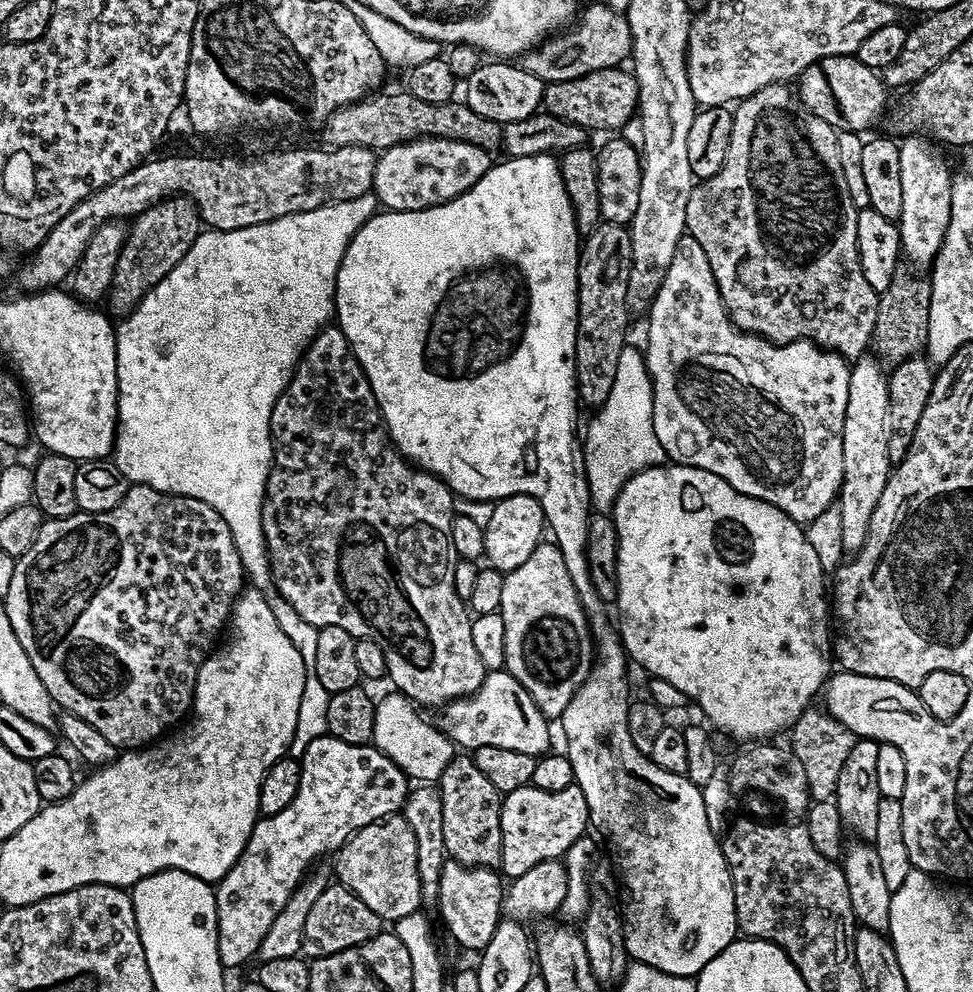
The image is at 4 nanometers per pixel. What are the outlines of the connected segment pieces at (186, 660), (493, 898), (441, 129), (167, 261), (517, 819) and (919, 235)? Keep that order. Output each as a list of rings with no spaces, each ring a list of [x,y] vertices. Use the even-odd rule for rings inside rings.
[[[132,484],[114,510],[77,510],[73,516],[66,518],[45,519],[44,525],[38,530],[38,538],[34,538],[34,546],[30,546],[30,550],[16,560],[10,586],[2,593],[2,607],[6,610],[6,618],[10,618],[10,626],[14,626],[14,634],[18,634],[18,642],[22,642],[22,650],[26,650],[26,658],[30,658],[30,666],[38,670],[38,678],[42,678],[42,686],[46,686],[52,703],[65,712],[78,714],[78,718],[86,718],[86,722],[90,722],[90,726],[99,730],[109,742],[114,742],[118,750],[135,750],[161,739],[169,729],[179,725],[189,715],[198,670],[209,652],[217,647],[233,603],[241,595],[245,584],[246,573],[238,558],[230,526],[226,526],[218,510],[206,506],[206,502],[198,498],[175,496],[145,484]]]
[[[448,858],[442,866],[441,882],[438,885],[436,904],[448,932],[464,948],[473,954],[484,951],[494,938],[504,911],[505,881],[499,871],[490,868],[471,868]],[[501,880],[501,881],[500,881]]]
[[[406,90],[394,94],[376,94],[357,103],[340,107],[321,125],[321,143],[330,148],[342,146],[362,146],[381,152],[406,141],[422,137],[446,138],[458,142],[470,142],[489,150],[499,149],[502,144],[502,125],[493,120],[474,114],[470,106],[463,102],[435,104],[419,101]]]
[[[170,196],[160,200],[141,216],[135,217],[128,228],[122,254],[118,254],[118,266],[106,297],[106,304],[112,307],[111,315],[123,318],[134,311],[144,295],[158,286],[158,282],[162,282],[162,278],[166,278],[166,274],[170,274],[170,270],[182,262],[182,258],[186,258],[186,250],[194,246],[201,231],[200,211],[186,196]]]
[[[575,782],[566,786],[566,790],[553,792],[531,786],[514,790],[501,799],[500,813],[502,854],[498,868],[508,878],[526,874],[526,870],[530,870],[530,866],[538,866],[538,862],[560,860],[569,846],[590,828],[586,794],[582,794]]]
[[[909,134],[899,141],[902,158],[902,214],[898,227],[903,255],[912,266],[931,265],[940,252],[942,242],[946,238],[946,226],[950,226],[953,178],[953,173],[948,172],[947,162],[936,153],[937,145],[927,135],[920,135]]]

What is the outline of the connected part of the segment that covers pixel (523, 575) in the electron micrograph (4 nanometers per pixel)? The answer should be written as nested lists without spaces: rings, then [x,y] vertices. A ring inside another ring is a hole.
[[[540,543],[518,570],[505,575],[499,614],[506,622],[504,668],[526,686],[544,716],[558,718],[588,676],[594,641],[588,631],[588,617],[556,543]]]

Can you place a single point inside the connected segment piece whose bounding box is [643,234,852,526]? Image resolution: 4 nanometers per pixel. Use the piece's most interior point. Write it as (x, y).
(767, 418)

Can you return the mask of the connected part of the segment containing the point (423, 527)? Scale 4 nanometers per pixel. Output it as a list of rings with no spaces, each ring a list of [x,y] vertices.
[[[340,327],[324,328],[309,342],[308,349],[296,364],[286,390],[280,395],[278,402],[274,402],[274,410],[266,421],[266,428],[272,437],[272,469],[262,502],[262,534],[268,551],[268,568],[272,572],[272,582],[278,595],[290,606],[294,606],[297,614],[313,624],[317,630],[326,626],[342,626],[342,630],[346,630],[357,640],[378,642],[378,646],[382,646],[382,655],[386,658],[387,679],[392,680],[391,687],[417,705],[443,706],[451,700],[460,700],[476,692],[478,686],[482,686],[486,669],[470,638],[472,616],[465,601],[458,598],[458,590],[454,590],[454,566],[458,559],[454,542],[450,538],[454,497],[438,477],[423,472],[412,461],[405,460],[396,449],[392,439],[388,437],[388,428],[384,425],[380,407],[374,398],[374,390],[370,390],[370,382]]]

